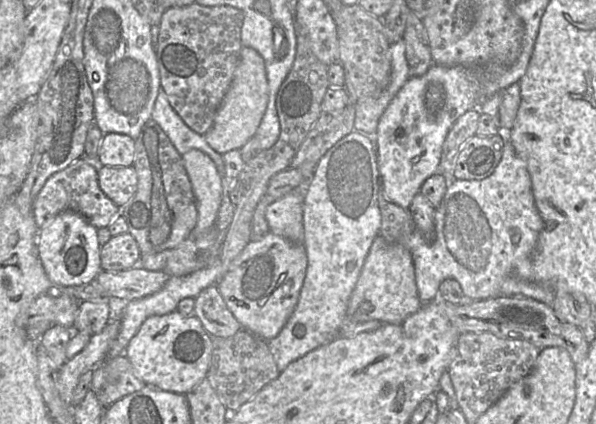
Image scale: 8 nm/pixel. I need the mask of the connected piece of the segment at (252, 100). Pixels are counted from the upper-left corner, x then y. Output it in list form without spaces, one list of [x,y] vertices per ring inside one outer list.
[[[243,46],[232,83],[215,114],[212,127],[204,134],[208,145],[221,155],[239,150],[255,135],[268,100],[269,85],[264,59],[255,49]]]

